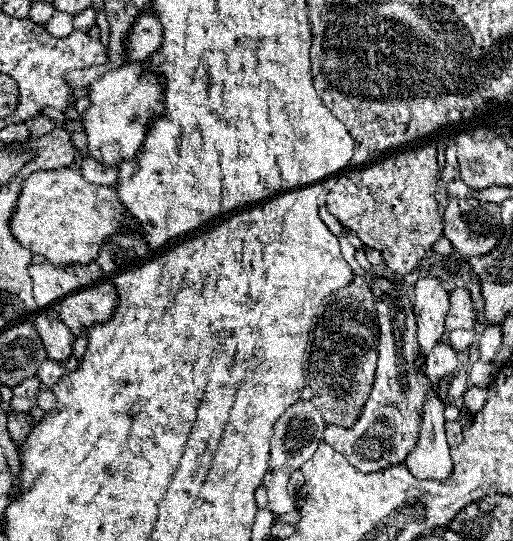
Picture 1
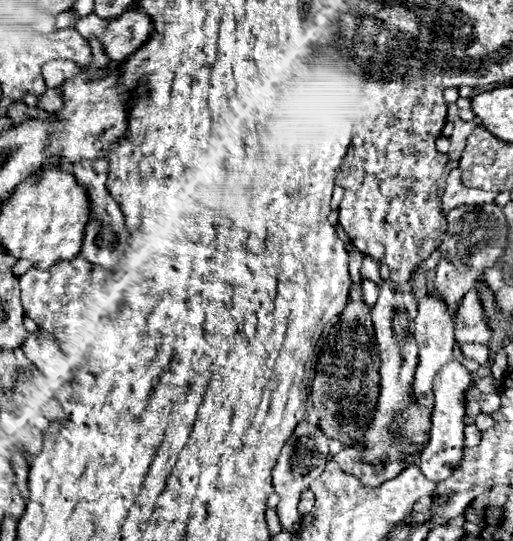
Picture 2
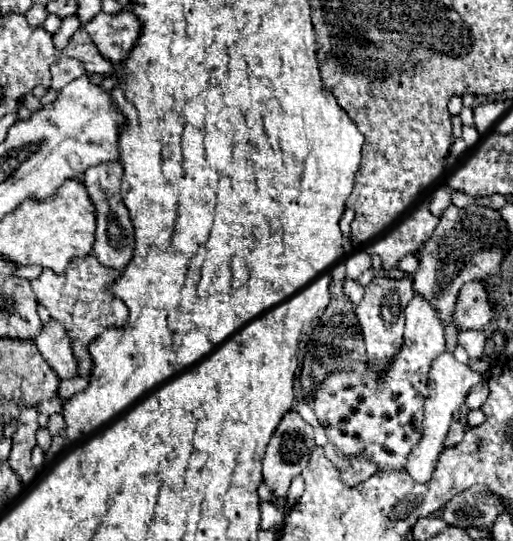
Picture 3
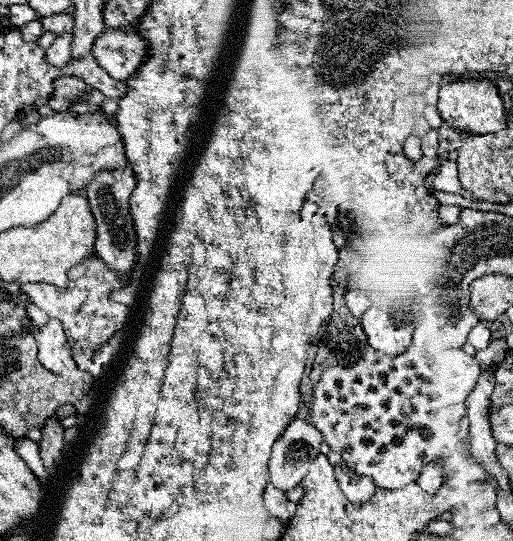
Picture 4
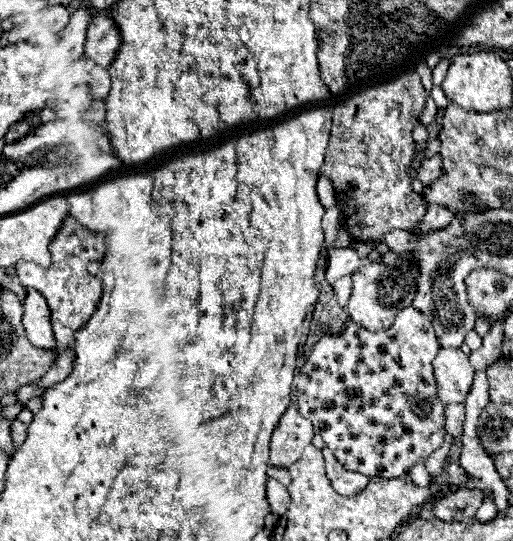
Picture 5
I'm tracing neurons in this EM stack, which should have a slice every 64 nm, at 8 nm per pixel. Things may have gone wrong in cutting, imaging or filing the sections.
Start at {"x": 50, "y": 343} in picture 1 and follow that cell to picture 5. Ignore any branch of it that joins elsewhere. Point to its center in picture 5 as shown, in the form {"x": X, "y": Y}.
{"x": 37, "y": 321}

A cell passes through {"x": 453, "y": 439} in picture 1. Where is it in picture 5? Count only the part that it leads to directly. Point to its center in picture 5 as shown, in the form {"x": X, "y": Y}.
{"x": 436, "y": 462}

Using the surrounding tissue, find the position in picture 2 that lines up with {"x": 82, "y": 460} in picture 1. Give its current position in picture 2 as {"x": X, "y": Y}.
{"x": 97, "y": 474}

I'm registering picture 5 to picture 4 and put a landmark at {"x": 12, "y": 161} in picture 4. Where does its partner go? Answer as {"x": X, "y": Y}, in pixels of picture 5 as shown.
{"x": 11, "y": 161}

